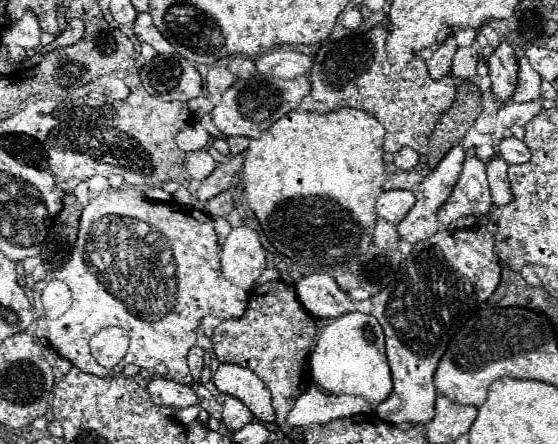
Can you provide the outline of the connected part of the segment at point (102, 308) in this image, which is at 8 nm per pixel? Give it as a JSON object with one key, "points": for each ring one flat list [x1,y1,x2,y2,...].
{"points":[[136,188,106,190,84,206,74,248,66,264,58,270,50,270,44,280,50,278,66,282,74,302,64,316,48,324,46,338,76,368,100,378,106,378,108,372,112,372,98,366,88,348,88,338,100,328,118,326,130,336,128,354,114,368,114,372,118,372,124,364,134,362,140,368,172,378,180,384,192,384,194,378,186,366,186,352,196,344,200,320,206,314,214,314,218,318,238,318,248,310,248,292,228,282,222,274,220,248,214,236,214,218,194,206,180,210,166,202,150,202]]}

